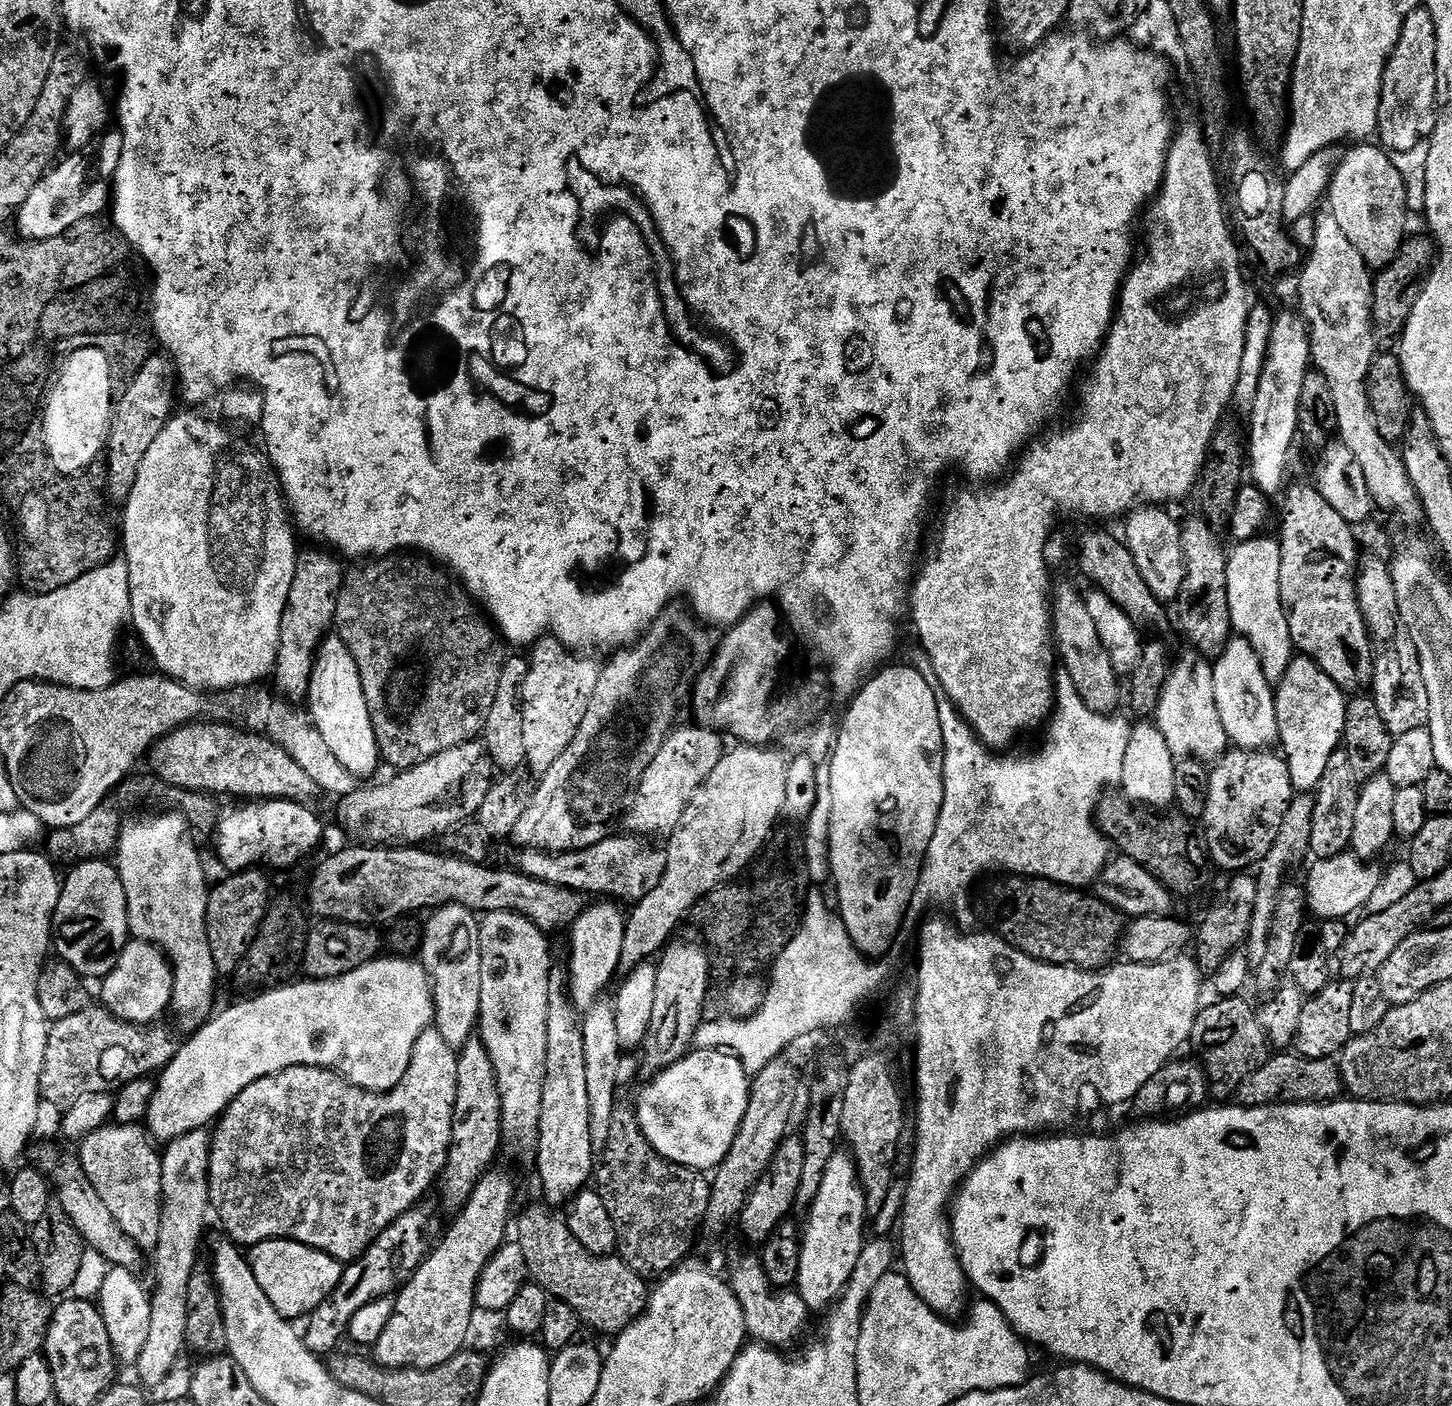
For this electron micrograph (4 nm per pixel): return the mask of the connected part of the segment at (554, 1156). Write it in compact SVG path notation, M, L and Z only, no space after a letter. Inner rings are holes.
M553 967L549 974L549 1009L546 1013L546 1076L542 1086L541 1120L539 1140L534 1149L536 1168L540 1171L540 1184L549 1205L567 1205L579 1195L593 1179L594 1155L590 1140L590 1107L586 1094L586 1061L583 1050L583 1030L581 1017L566 991L566 972L563 967Z

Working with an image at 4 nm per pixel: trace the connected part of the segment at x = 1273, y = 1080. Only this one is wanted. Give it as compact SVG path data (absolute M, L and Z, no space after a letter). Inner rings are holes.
M1297 1054L1276 1056L1264 1065L1253 1067L1235 1089L1239 1103L1246 1108L1263 1104L1323 1104L1341 1095L1340 1065L1335 1059L1308 1060Z

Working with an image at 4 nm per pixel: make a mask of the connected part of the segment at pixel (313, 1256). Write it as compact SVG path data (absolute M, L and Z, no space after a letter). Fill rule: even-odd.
M267 1240L261 1244L251 1245L247 1257L248 1265L254 1270L254 1278L258 1278L258 1286L262 1286L266 1298L274 1302L274 1310L278 1310L278 1314L282 1314L289 1322L296 1322L299 1316L308 1318L322 1302L326 1302L328 1296L340 1284L345 1270L345 1265L330 1254L299 1244L297 1240Z

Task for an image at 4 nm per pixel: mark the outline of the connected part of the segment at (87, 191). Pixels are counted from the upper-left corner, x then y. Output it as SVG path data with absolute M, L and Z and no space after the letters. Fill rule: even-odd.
M71 153L67 159L61 159L47 175L39 180L38 185L30 192L30 197L19 209L16 215L17 233L21 239L45 241L54 238L66 230L72 229L78 222L99 217L110 202L108 186L94 178L88 172L90 166L85 153Z

